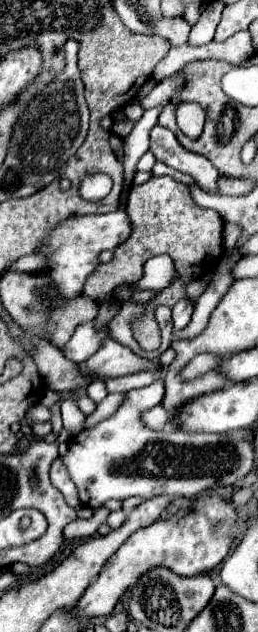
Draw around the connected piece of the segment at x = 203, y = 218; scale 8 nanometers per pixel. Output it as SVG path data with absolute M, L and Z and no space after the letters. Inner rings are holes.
M151 177L146 183L133 185L127 196L125 212L133 223L131 239L119 245L114 250L111 263L101 263L83 285L83 295L91 297L93 301L111 295L117 283L137 283L143 277L145 261L159 253L167 253L173 259L181 279L159 291L149 303L149 307L173 307L177 301L187 299L183 293L185 285L197 277L211 273L215 269L215 263L219 263L223 255L221 217L215 215L215 211L211 209L197 207L189 195L189 187L177 183L173 177Z

